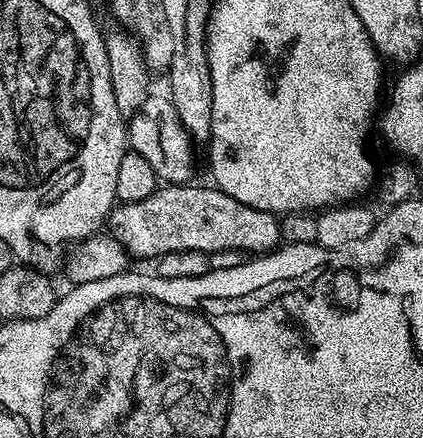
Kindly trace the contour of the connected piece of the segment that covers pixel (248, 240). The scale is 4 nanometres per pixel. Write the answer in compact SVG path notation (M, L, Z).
M161 185L151 197L143 197L143 201L121 203L109 212L107 231L125 246L134 260L156 260L158 255L166 255L172 251L253 251L249 253L268 253L282 242L281 227L277 224L278 216L271 211L255 209L251 205L243 205L243 201L235 201L227 193L218 191L216 186L193 187L194 185Z

